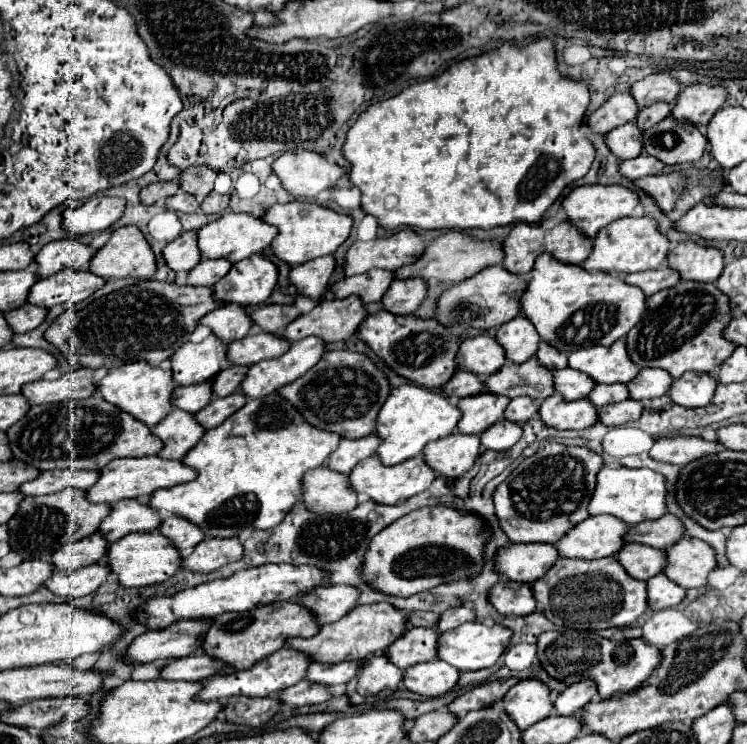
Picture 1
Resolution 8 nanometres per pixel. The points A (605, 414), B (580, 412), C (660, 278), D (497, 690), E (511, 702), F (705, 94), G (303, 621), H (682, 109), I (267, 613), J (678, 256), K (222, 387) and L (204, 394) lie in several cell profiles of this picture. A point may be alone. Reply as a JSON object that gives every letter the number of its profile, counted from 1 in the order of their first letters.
{"A":1,"B":2,"C":3,"D":4,"E":5,"F":6,"G":7,"H":6,"I":7,"J":8,"K":9,"L":10}

